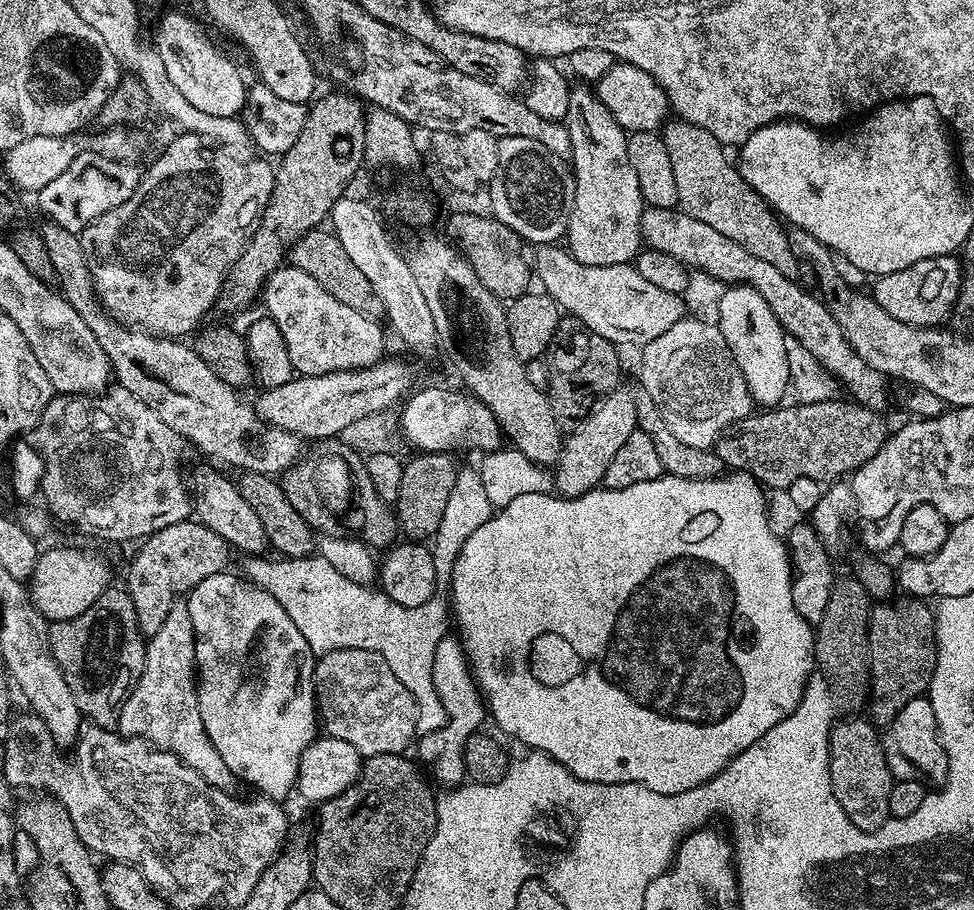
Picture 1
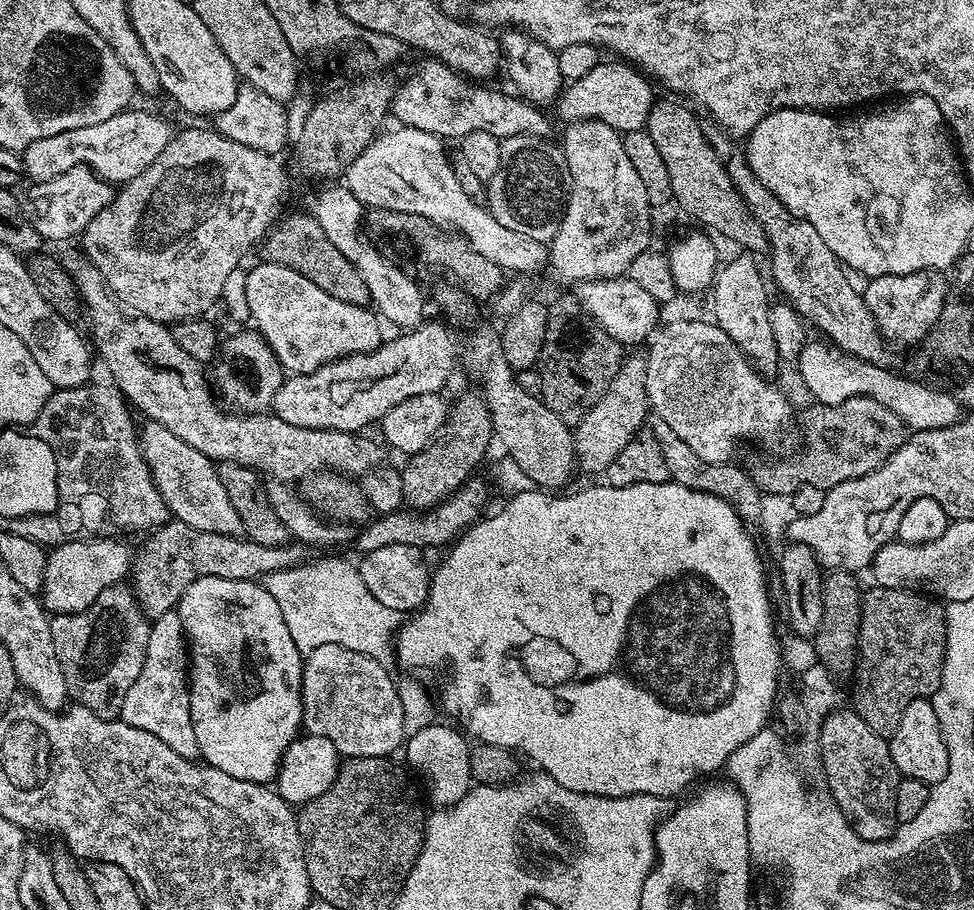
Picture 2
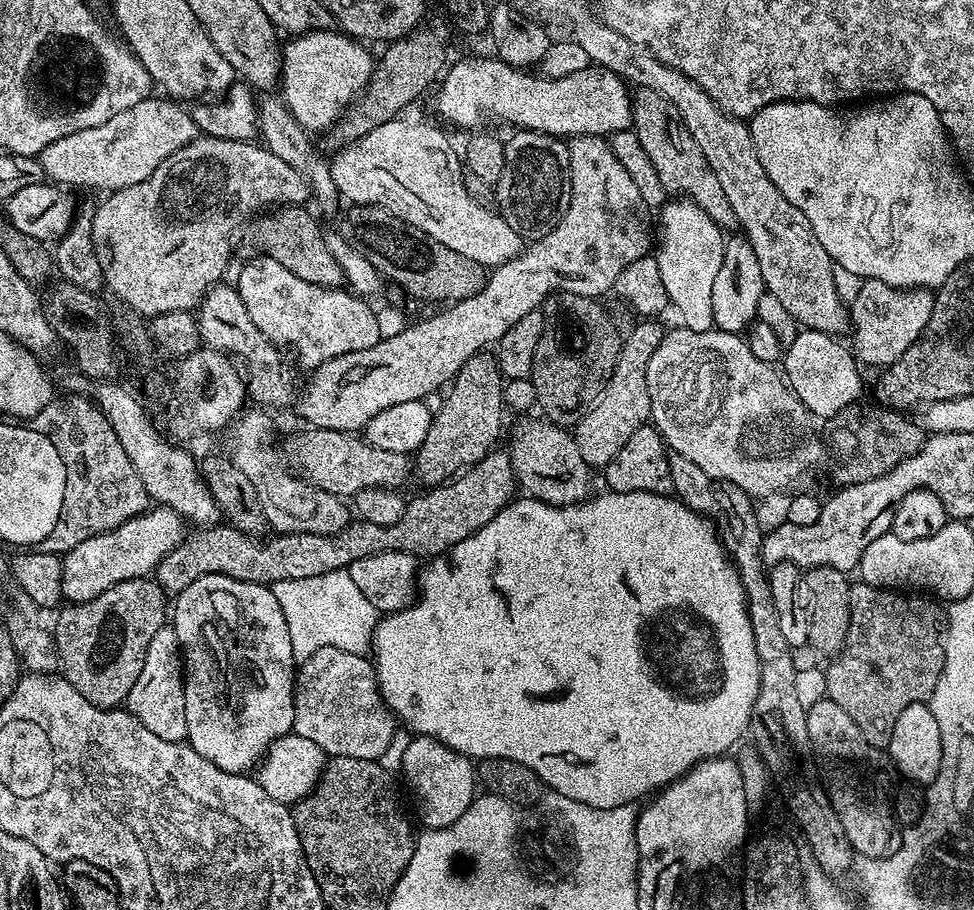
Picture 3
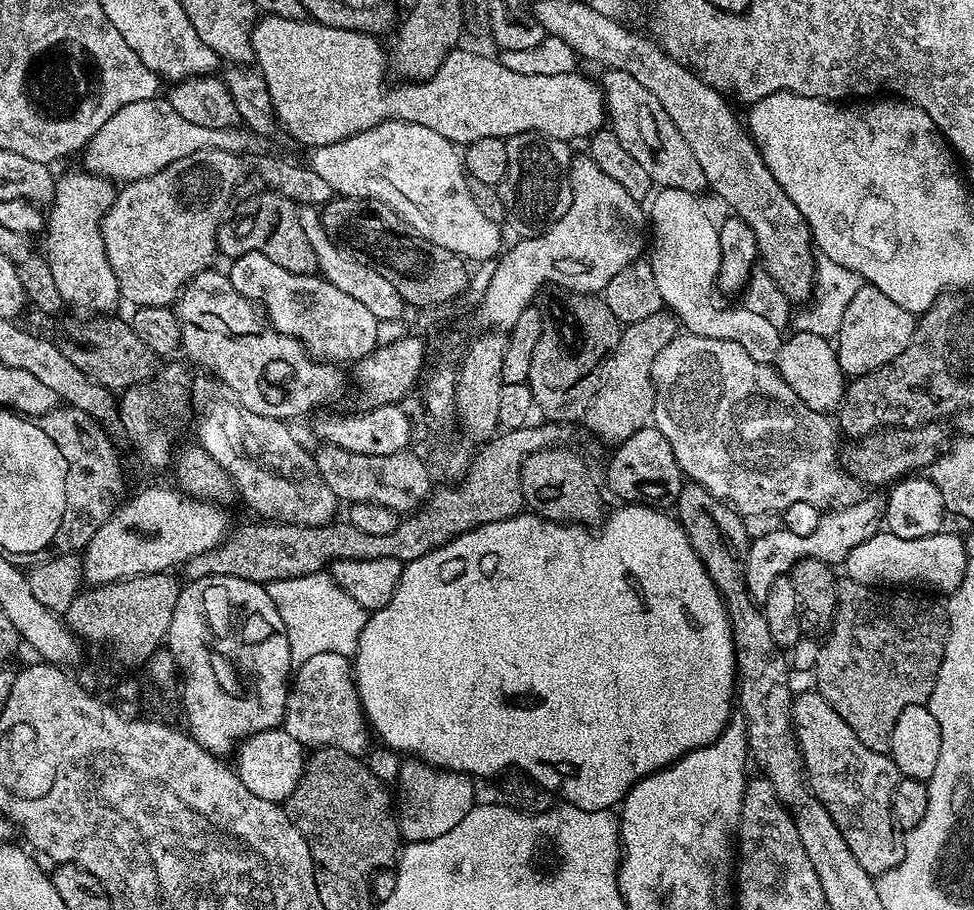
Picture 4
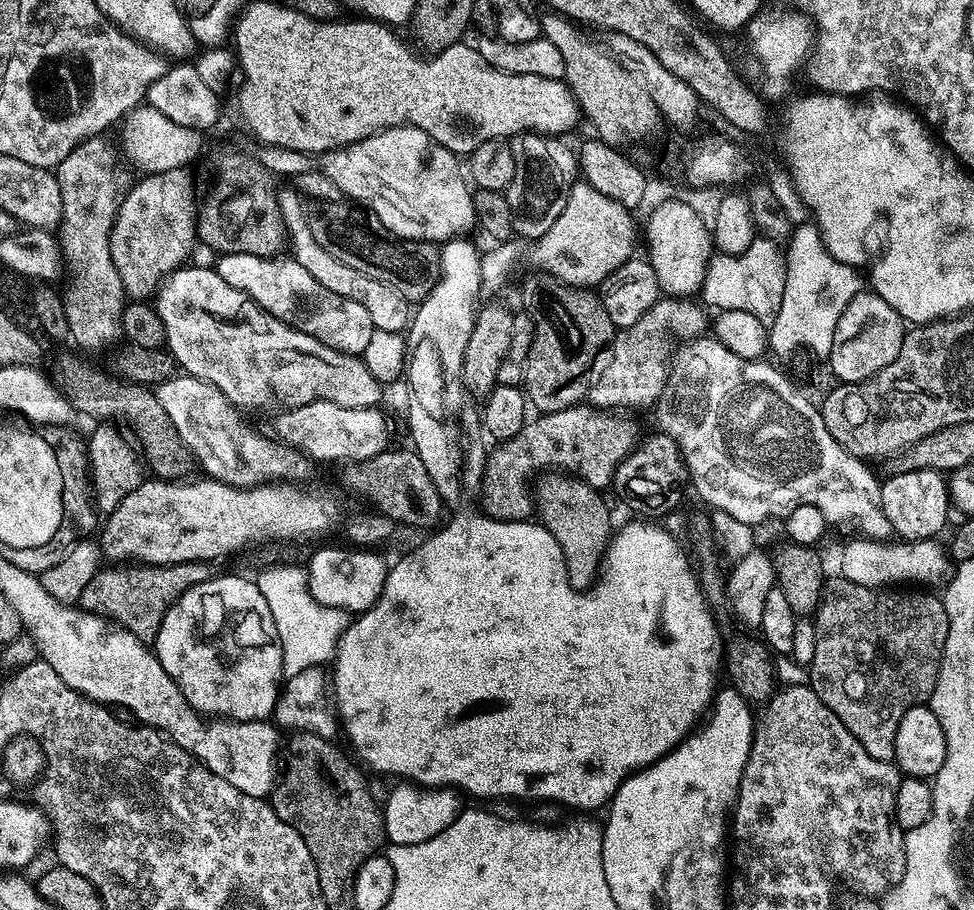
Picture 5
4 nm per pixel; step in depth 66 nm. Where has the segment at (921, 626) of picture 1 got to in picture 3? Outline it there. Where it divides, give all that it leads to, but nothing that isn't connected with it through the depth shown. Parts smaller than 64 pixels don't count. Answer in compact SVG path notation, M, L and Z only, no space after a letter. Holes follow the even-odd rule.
M863 582L853 583L850 587L850 626L846 630L846 642L844 647L831 657L830 663L824 668L824 677L826 678L827 699L838 702L850 718L854 718L854 726L862 730L862 738L870 742L876 748L887 749L890 742L890 734L894 734L894 722L898 722L898 714L906 710L906 706L911 704L923 704L931 696L934 686L938 686L938 678L942 674L944 665L944 638L946 635L946 612L945 609L935 599L929 598L924 594L909 594L904 590L893 590L890 588L875 588Z

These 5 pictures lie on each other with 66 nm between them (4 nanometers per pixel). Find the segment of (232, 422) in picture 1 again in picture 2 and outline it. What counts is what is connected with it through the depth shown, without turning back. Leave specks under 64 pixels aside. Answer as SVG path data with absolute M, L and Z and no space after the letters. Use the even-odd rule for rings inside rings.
M79 247L66 249L64 253L59 253L58 259L60 265L66 270L66 274L70 274L72 284L76 287L83 315L85 317L88 315L87 331L90 333L95 355L99 363L101 360L108 367L108 372L112 375L111 383L119 388L125 401L137 413L145 412L148 420L156 420L162 426L166 426L170 434L178 434L178 438L194 446L194 450L202 450L202 454L206 454L214 462L244 464L266 476L267 474L273 476L270 478L276 482L293 482L292 480L303 482L307 476L327 472L343 474L348 478L360 478L383 461L380 459L383 458L385 449L379 443L376 445L368 434L338 430L310 430L302 426L290 426L290 422L282 422L282 418L275 414L247 415L239 411L223 412L216 405L216 400L208 389L210 380L207 375L204 377L204 372L200 369L203 368L201 361L190 358L190 354L186 354L186 350L178 346L169 325L159 324L157 320L137 316L126 310L125 305L121 304L108 288L98 266L94 266L94 262L90 262L90 258L84 255Z

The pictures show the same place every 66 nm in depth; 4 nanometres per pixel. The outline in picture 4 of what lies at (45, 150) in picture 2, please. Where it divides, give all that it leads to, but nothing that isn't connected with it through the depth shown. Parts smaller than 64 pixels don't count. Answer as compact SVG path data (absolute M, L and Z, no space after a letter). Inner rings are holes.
M153 98L142 102L130 102L130 106L122 106L94 138L90 138L82 149L84 160L91 171L113 182L131 182L150 178L150 174L158 174L158 170L166 170L170 162L178 162L178 158L186 158L197 150L226 150L260 154L265 151L265 137L257 136L247 126L233 126L224 129L210 129L198 126L182 118L174 110L167 98Z

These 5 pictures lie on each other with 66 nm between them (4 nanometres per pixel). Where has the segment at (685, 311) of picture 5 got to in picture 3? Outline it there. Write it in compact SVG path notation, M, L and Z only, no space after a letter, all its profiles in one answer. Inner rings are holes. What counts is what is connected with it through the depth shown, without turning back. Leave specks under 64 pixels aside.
M644 318L633 326L629 332L623 333L620 341L618 362L604 383L600 397L592 403L592 409L574 425L574 435L578 442L578 451L588 464L589 469L600 470L604 465L626 446L630 434L649 423L652 407L650 406L650 390L646 386L646 366L650 362L654 350L658 350L660 339L664 337L665 325L655 319Z

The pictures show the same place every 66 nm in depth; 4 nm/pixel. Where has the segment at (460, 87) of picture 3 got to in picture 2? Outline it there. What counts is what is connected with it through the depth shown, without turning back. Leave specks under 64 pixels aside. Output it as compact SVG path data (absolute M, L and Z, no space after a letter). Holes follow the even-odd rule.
M616 58L612 59L614 60L605 59L598 66L594 66L590 74L582 74L582 78L571 81L561 91L554 108L560 111L564 122L601 120L621 134L641 131L647 125L648 115L654 103L653 81L639 67Z

